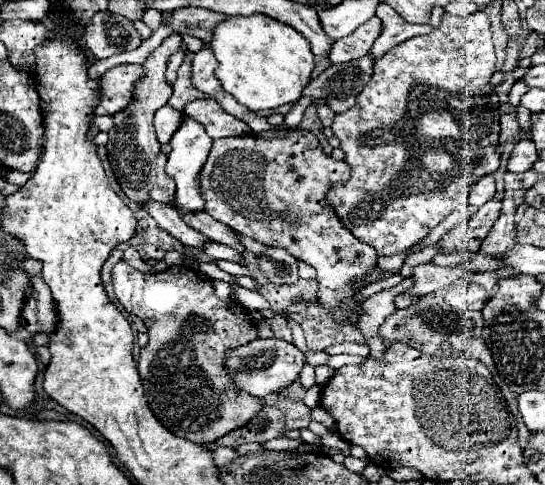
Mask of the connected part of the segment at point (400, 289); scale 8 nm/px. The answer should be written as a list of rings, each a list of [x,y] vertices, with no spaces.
[[[407,278],[400,284],[393,286],[393,288],[387,288],[387,290],[381,290],[381,292],[373,294],[371,298],[367,298],[361,304],[357,324],[359,324],[363,336],[369,344],[369,350],[371,350],[373,358],[381,358],[385,354],[385,342],[377,336],[377,328],[385,322],[387,316],[391,316],[395,312],[393,298],[407,291],[412,285],[413,278]]]

